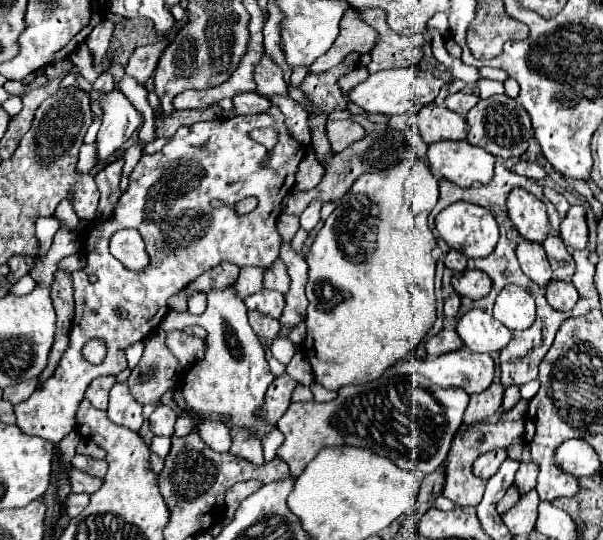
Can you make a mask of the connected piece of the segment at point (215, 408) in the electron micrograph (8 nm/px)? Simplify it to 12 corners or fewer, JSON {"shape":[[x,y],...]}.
{"shape":[[233,288],[211,290],[201,316],[161,326],[199,324],[205,358],[179,388],[197,414],[221,414],[261,440],[275,380]]}

